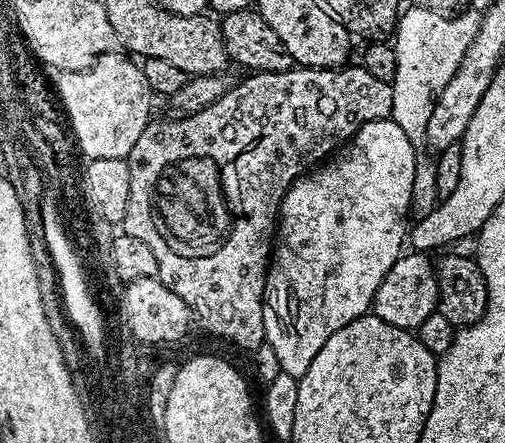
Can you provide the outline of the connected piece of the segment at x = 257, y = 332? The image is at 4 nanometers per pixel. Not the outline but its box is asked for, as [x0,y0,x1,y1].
[120,67,392,351]

